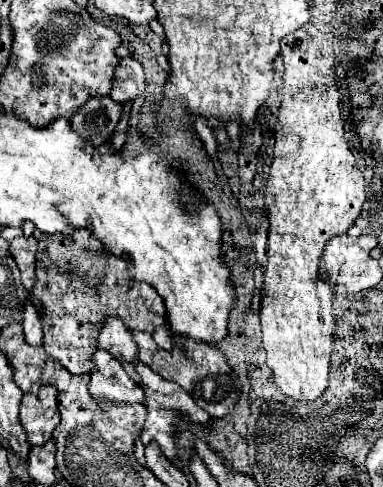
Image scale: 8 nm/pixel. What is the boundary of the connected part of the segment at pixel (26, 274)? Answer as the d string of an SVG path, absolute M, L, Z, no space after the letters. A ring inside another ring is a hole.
M18 236L10 242L10 254L18 264L18 270L22 274L22 286L26 290L32 290L36 282L36 252L38 252L38 242L34 236L30 238Z

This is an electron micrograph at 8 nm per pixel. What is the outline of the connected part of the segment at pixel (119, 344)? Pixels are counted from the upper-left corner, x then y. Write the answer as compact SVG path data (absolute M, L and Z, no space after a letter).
M106 318L106 324L98 336L98 346L110 352L122 366L138 360L138 344L120 318Z

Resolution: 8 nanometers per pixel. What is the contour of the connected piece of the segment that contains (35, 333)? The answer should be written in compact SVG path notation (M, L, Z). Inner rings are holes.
M30 302L26 304L26 310L24 310L24 322L22 322L22 326L24 326L26 342L28 342L30 346L42 346L42 342L44 342L42 322L40 322L40 318L36 316L36 310L34 310L34 306L32 306Z

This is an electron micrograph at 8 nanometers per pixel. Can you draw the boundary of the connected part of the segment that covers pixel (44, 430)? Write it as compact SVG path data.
M40 386L36 394L24 394L20 404L20 422L32 446L42 446L52 438L54 428L60 424L56 386Z

